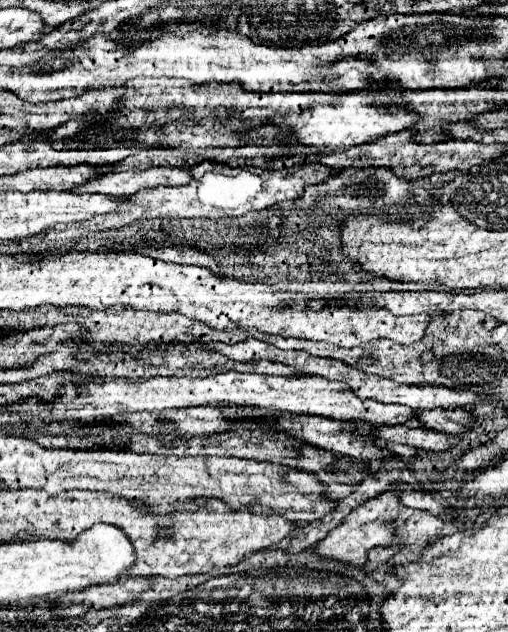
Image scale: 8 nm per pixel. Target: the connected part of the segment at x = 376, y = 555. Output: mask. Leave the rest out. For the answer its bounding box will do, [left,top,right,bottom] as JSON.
[363,546,399,592]

